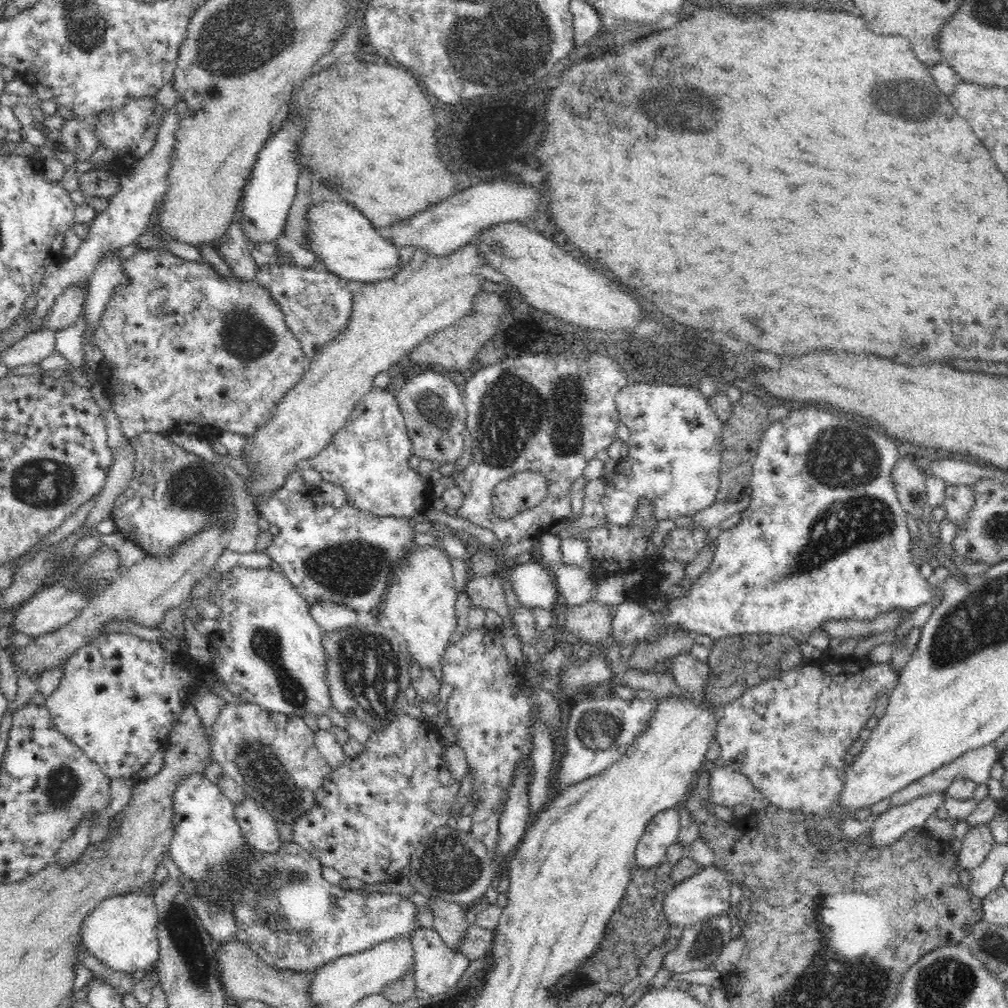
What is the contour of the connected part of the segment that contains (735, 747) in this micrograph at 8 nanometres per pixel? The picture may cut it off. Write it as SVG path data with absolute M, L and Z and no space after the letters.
M890 661L868 662L862 672L858 662L848 662L844 674L836 674L836 670L828 672L826 668L828 664L802 664L754 685L740 698L721 707L722 717L718 722L716 737L724 765L746 775L770 804L801 814L824 814L838 806L847 770L846 752L858 740L860 732L867 728L866 722L873 716L878 698L882 694L889 697L899 680L898 671Z

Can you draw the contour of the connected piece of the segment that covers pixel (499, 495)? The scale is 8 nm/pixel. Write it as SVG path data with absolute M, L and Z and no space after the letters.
M522 471L501 481L493 493L493 512L502 520L518 519L535 501L548 497L549 481L542 473Z

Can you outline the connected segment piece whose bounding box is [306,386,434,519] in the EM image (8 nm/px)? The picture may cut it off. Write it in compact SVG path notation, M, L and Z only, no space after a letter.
M374 386L368 395L363 396L356 403L345 426L338 430L323 451L312 455L306 465L320 472L323 480L344 489L350 506L380 517L394 516L410 519L429 509L434 492L434 479L427 481L417 469L412 469L408 465L410 456L412 456L412 441L408 436L402 411L396 403L396 394Z

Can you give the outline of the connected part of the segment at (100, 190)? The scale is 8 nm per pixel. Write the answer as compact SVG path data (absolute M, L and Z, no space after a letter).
M95 168L78 175L78 188L83 194L110 200L120 190L120 179L108 168Z

